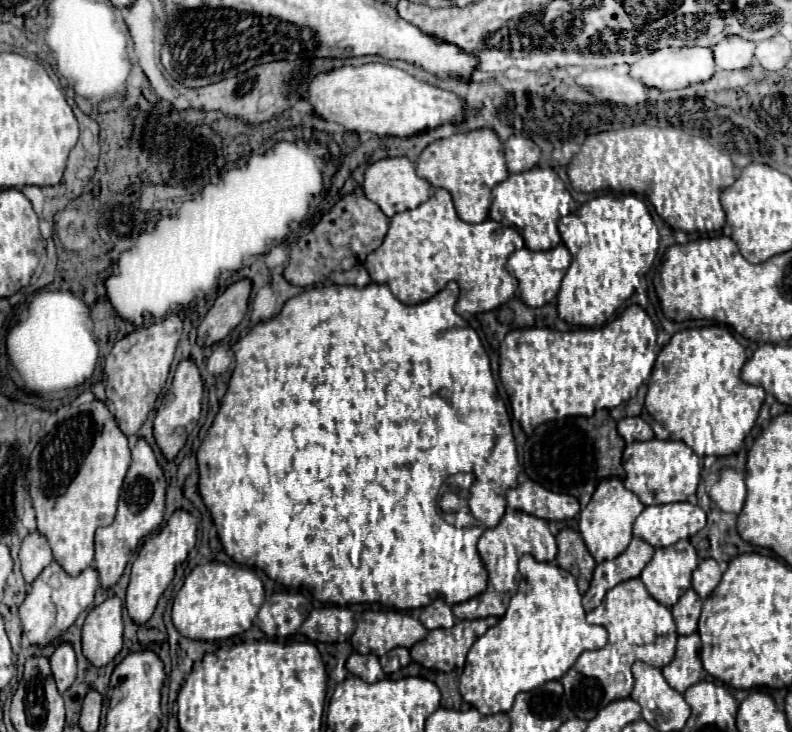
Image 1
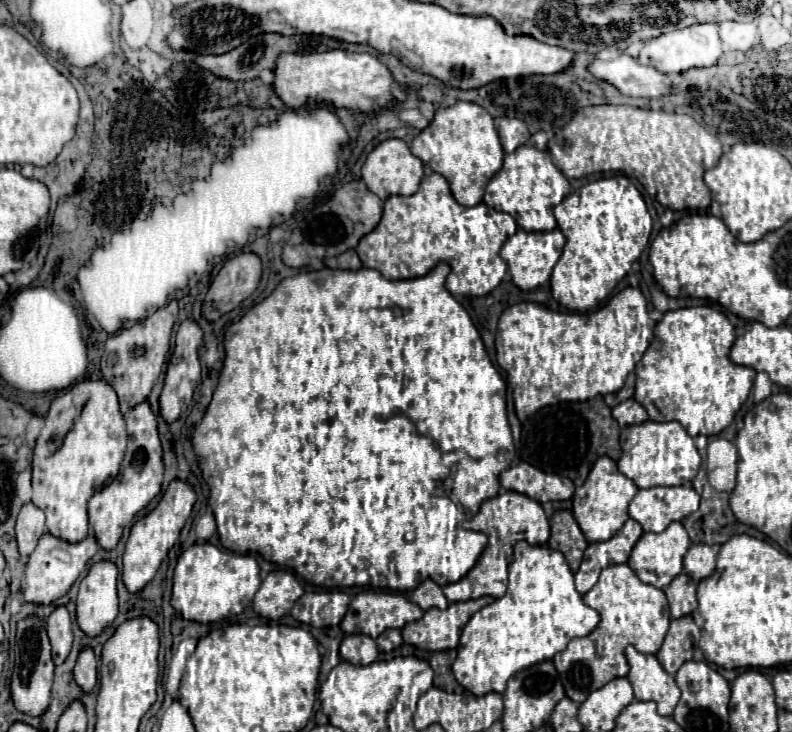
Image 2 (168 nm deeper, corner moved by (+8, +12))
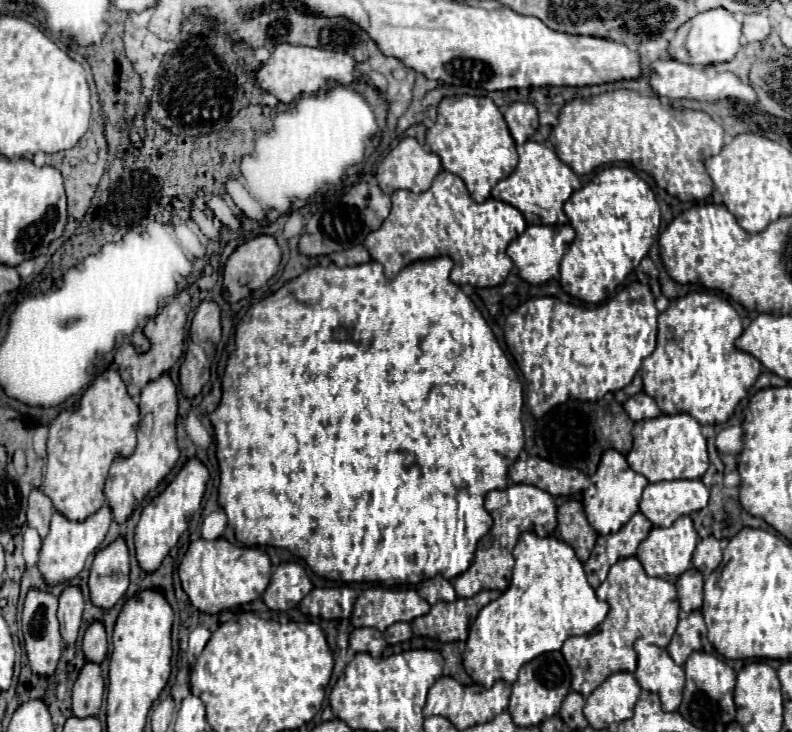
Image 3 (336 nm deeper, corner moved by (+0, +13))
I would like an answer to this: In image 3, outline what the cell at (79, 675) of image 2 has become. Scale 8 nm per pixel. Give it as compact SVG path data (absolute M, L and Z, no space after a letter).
M92 622L84 634L84 654L90 662L102 662L106 656L106 630L102 622Z

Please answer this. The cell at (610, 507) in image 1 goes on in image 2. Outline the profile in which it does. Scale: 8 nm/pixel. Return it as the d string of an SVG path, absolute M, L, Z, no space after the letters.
M600 457L594 463L592 471L588 473L588 479L584 481L582 487L576 489L572 499L574 519L578 521L588 543L608 541L612 539L612 535L616 535L616 531L620 531L620 527L628 521L628 505L636 491L638 487L618 471L616 463L610 457Z

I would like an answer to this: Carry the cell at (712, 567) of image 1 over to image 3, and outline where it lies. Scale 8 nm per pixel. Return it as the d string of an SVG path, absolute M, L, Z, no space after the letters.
M714 536L702 538L694 550L692 566L700 570L704 576L710 576L722 562L722 548Z

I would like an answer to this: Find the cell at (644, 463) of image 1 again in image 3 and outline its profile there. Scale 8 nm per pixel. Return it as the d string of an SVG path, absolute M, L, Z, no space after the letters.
M660 414L658 418L636 422L634 446L626 456L630 468L648 478L648 482L678 480L678 478L702 478L708 470L706 438L700 432L700 424L690 414Z

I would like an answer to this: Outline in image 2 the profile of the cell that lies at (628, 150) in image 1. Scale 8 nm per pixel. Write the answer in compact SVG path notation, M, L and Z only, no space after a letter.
M596 105L580 109L572 121L548 143L554 165L568 179L590 173L620 171L636 177L652 199L672 211L702 213L712 195L704 183L704 171L716 167L722 143L690 115L648 111L630 105Z

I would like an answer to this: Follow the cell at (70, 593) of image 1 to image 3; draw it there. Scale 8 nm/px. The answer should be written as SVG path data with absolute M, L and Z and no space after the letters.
M102 506L96 514L90 514L82 522L72 522L72 520L64 518L64 514L54 512L52 522L50 522L50 532L42 540L42 550L40 550L40 560L38 560L38 568L44 574L46 582L58 584L58 582L74 578L84 568L88 554L94 552L102 544L110 522L112 522L110 506Z

